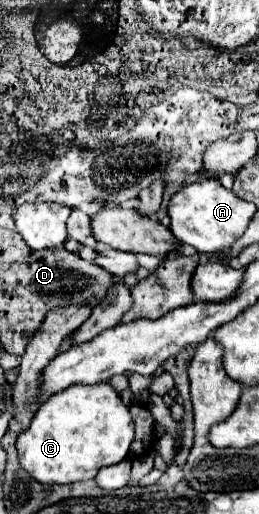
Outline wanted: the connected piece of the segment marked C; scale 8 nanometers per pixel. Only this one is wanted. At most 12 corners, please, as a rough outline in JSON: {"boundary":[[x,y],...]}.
{"boundary":[[108,382],[42,402],[18,436],[44,484],[116,490],[134,420]]}

